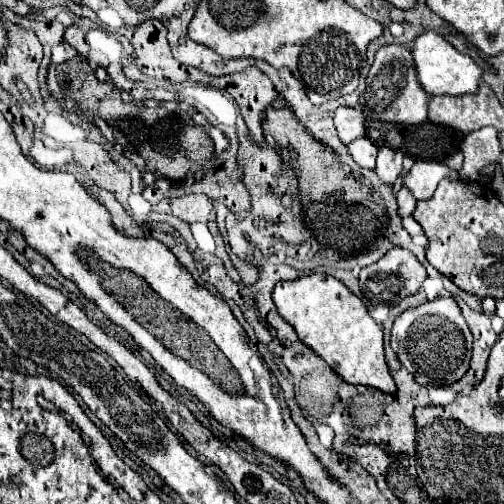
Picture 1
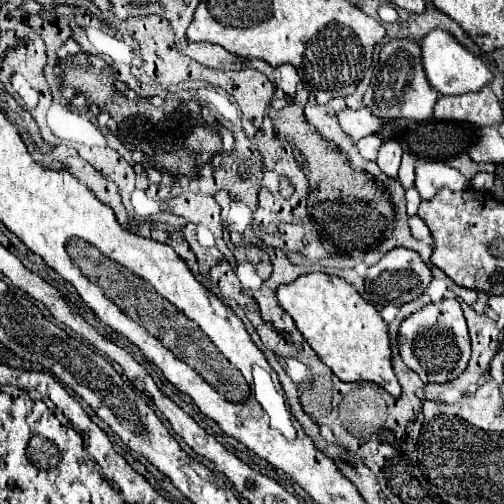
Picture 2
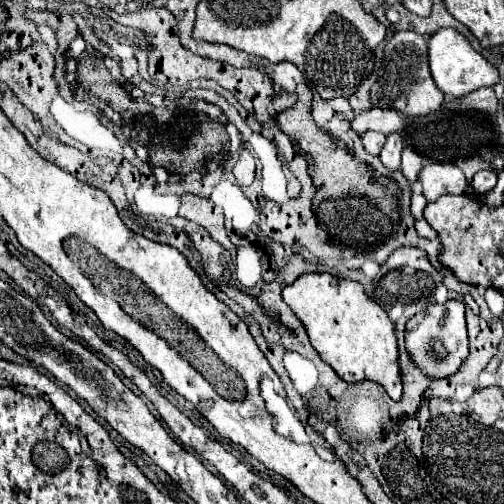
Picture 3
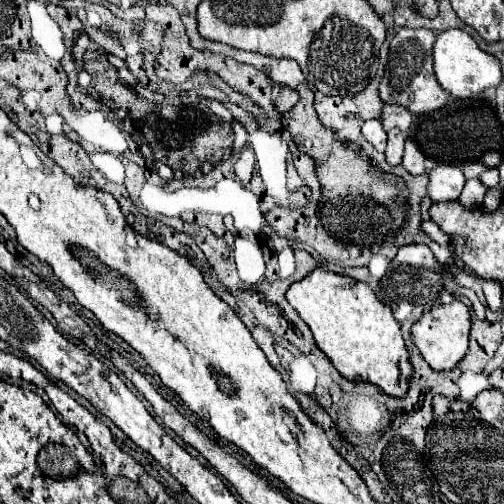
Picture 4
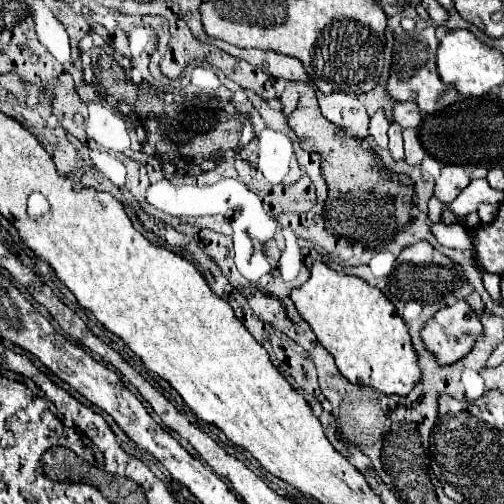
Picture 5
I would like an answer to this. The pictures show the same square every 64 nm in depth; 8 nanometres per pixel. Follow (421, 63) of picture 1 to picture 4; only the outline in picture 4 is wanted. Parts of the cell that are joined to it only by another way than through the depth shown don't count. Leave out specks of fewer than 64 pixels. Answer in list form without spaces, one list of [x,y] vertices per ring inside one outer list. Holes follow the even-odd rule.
[[[444,30],[436,36],[434,48],[432,48],[432,56],[434,56],[434,74],[436,80],[440,82],[440,86],[444,90],[448,90],[452,96],[466,100],[474,94],[484,92],[486,88],[498,86],[502,80],[502,70],[500,70],[500,62],[486,54],[484,50],[480,50],[474,42],[474,38],[470,34],[466,34],[464,30]]]

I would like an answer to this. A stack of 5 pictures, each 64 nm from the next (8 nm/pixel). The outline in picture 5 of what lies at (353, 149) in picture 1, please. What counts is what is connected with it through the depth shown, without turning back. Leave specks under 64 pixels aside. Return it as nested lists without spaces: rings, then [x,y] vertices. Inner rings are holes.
[[[376,112],[372,118],[370,118],[370,126],[368,126],[368,134],[376,140],[376,144],[380,146],[380,148],[386,148],[388,146],[388,136],[386,136],[386,132],[388,132],[388,120],[386,120],[386,116],[382,114],[382,112]]]

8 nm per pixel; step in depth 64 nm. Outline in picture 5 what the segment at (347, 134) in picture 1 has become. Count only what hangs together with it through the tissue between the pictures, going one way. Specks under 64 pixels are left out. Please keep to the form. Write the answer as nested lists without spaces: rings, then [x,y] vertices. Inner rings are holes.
[[[398,102],[392,108],[392,118],[402,128],[416,128],[420,124],[420,120],[422,120],[422,114],[416,108],[416,104],[412,104],[412,102]]]

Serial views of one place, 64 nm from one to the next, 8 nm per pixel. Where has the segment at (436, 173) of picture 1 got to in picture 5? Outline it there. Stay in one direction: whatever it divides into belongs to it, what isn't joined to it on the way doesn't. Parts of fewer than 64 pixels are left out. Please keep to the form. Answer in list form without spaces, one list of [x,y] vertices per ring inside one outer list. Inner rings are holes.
[[[442,166],[442,172],[440,172],[440,176],[436,178],[436,184],[434,184],[434,196],[440,202],[448,204],[468,184],[470,184],[470,178],[468,178],[468,174],[460,166]]]

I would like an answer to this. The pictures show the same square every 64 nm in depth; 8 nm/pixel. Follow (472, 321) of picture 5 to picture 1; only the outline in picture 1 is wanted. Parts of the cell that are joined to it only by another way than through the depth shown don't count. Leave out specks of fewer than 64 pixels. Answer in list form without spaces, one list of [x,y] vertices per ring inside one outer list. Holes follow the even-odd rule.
[[[434,298],[404,310],[392,324],[390,346],[422,386],[444,386],[460,380],[472,358],[472,332],[454,298]]]

